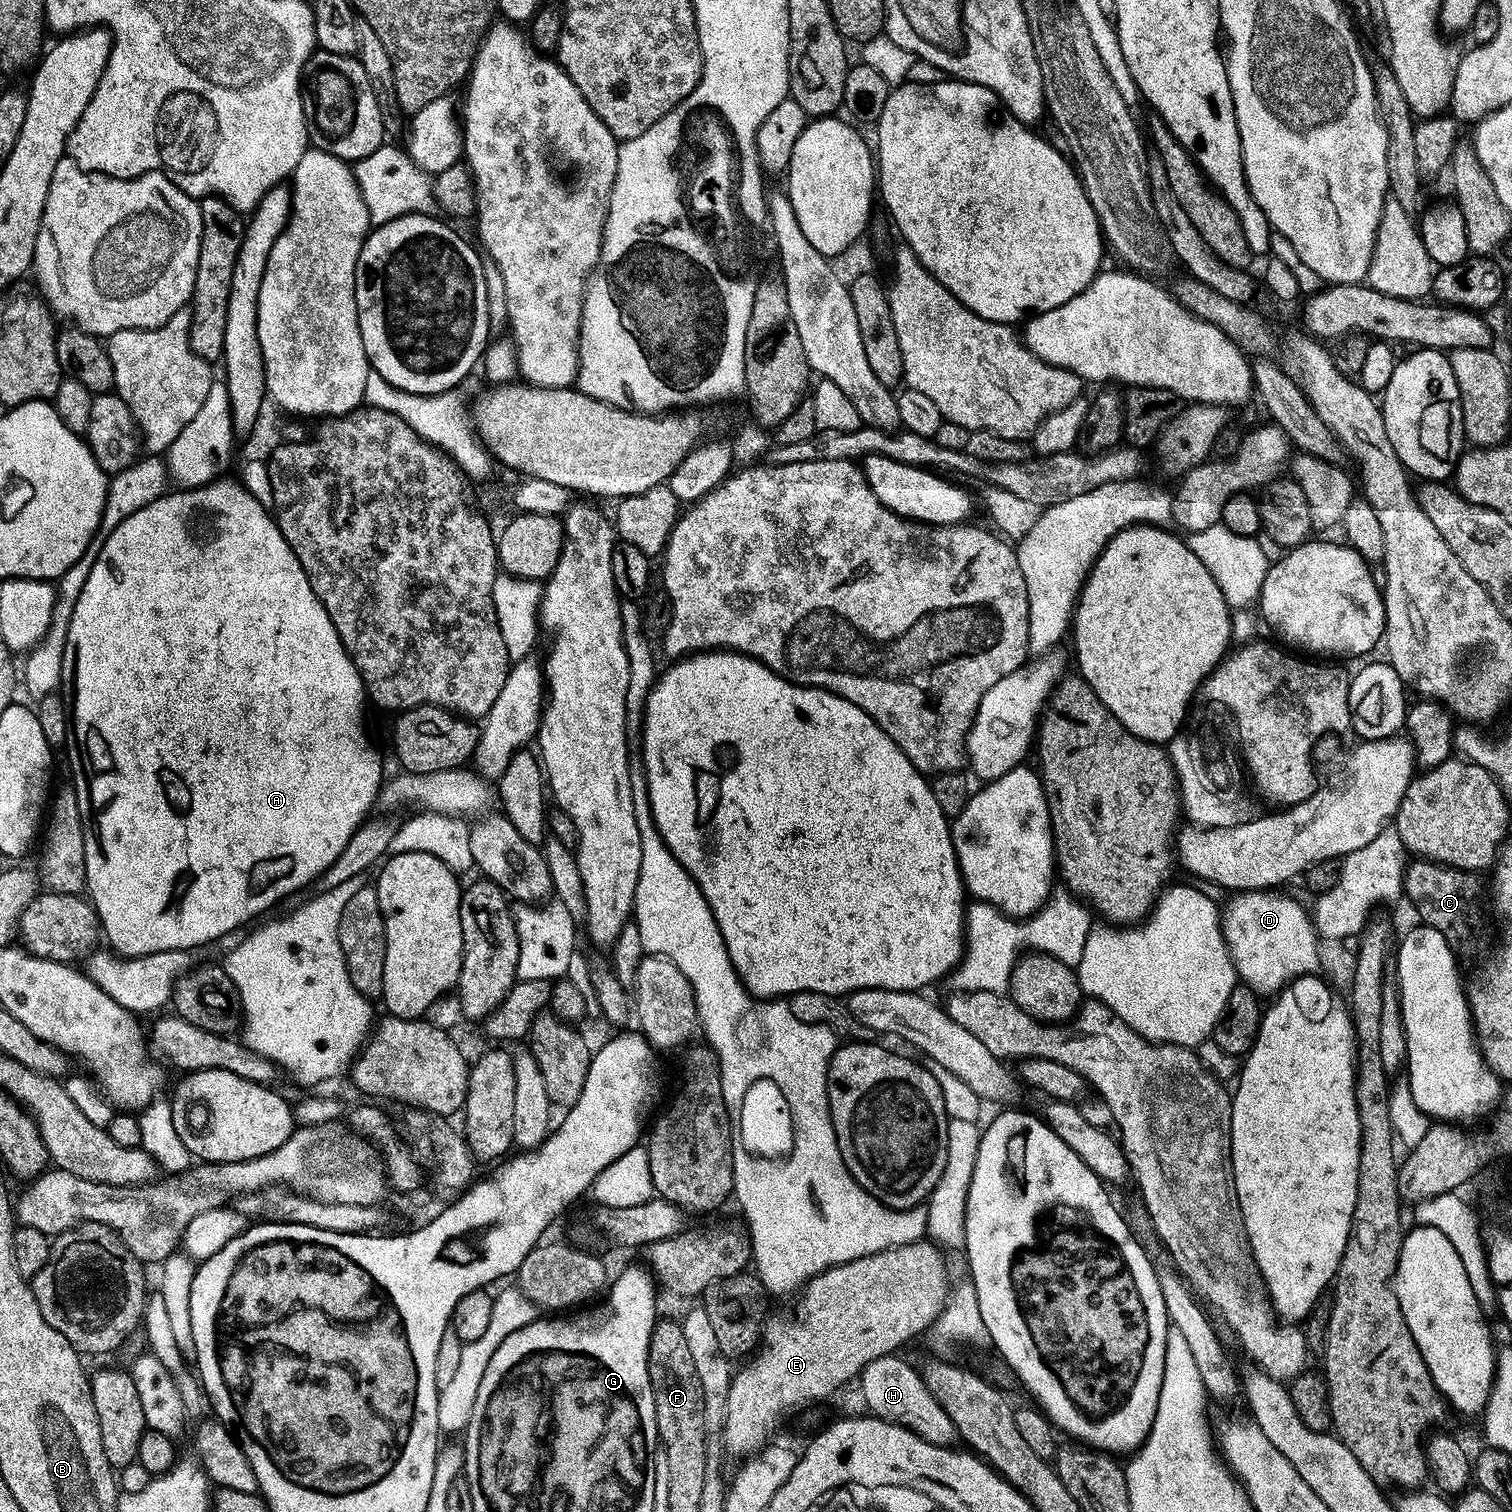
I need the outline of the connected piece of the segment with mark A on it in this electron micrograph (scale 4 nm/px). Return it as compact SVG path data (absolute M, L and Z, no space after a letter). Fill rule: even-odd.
M217 478L217 479L215 479L215 480L213 480L213 481L212 481L212 483L211 483L211 484L205 484L205 485L203 485L203 486L201 486L201 487L198 487L198 488L194 488L194 489L191 489L191 490L176 490L176 491L180 491L180 492L173 492L173 490L172 490L172 491L169 491L169 492L168 492L168 493L167 493L167 494L165 494L165 495L162 495L162 496L160 496L160 497L158 497L158 499L157 499L157 500L154 500L154 501L152 501L152 502L150 502L150 504L149 504L149 505L146 505L146 506L142 506L142 508L141 508L141 509L140 509L140 510L138 510L138 511L137 511L137 512L136 512L136 513L134 513L134 514L130 514L130 516L129 516L129 517L126 517L126 519L125 519L125 520L124 520L124 521L122 521L122 522L121 522L121 524L120 524L120 525L119 525L119 526L117 526L117 528L116 528L116 529L115 529L115 530L114 530L114 531L113 531L113 533L112 533L112 534L110 534L110 536L109 536L109 537L108 537L108 538L106 538L106 542L105 542L105 544L104 544L104 545L103 545L103 546L102 546L102 548L101 548L101 553L100 553L100 554L98 554L98 558L97 558L97 561L96 561L96 562L94 562L94 566L92 566L92 567L91 567L91 569L90 569L90 574L88 574L88 575L87 575L87 577L86 577L86 582L85 582L85 585L84 585L84 586L82 586L82 588L81 588L81 593L80 593L80 594L78 594L78 598L77 598L77 604L76 604L76 605L75 605L75 606L74 606L74 610L73 610L73 616L72 616L72 617L71 617L71 618L70 618L70 624L69 624L69 633L68 633L68 634L66 634L66 642L65 642L65 654L64 654L64 657L63 657L63 658L62 658L62 672L61 672L61 680L60 680L60 684L59 684L59 687L58 687L58 692L59 692L59 695L61 695L61 696L63 696L63 698L64 698L64 705L65 705L65 706L66 706L66 710L67 710L67 711L68 711L68 727L69 727L69 729L68 729L68 743L67 743L67 745L66 745L66 751L68 751L68 760L69 760L69 762L70 762L70 763L72 763L72 780L70 780L70 784L71 784L71 787L73 787L73 788L75 788L75 789L76 789L76 797L77 797L77 798L78 798L78 810L79 810L79 811L80 811L80 813L81 813L81 814L82 814L82 822L83 822L83 823L84 823L84 836L85 836L85 878L86 878L86 880L87 880L87 887L86 887L86 896L87 896L87 899L88 899L88 900L89 900L89 901L90 901L90 903L91 903L91 905L92 905L92 907L93 907L93 908L95 908L95 909L96 909L96 917L97 917L97 918L99 918L99 920L100 920L100 927L101 927L101 929L102 929L102 932L103 932L103 935L104 935L104 936L105 936L105 937L106 937L106 940L107 940L107 936L108 936L108 940L109 940L109 942L110 942L110 943L112 943L112 944L113 944L113 945L112 945L112 944L109 944L109 945L111 945L111 947L112 947L112 948L113 948L113 949L115 949L115 951L116 951L116 952L117 952L117 953L119 953L119 955L121 955L121 956L123 956L123 957L125 957L125 958L127 958L127 957L129 957L129 956L145 956L145 955L146 955L146 954L150 954L150 953L151 953L151 952L179 952L179 951L181 951L181 950L193 950L193 949L192 949L192 948L196 948L196 947L198 947L198 946L199 946L199 944L208 944L208 943L210 943L210 942L211 942L211 940L220 940L220 939L222 939L222 938L223 938L223 936L224 936L224 935L226 935L226 934L227 934L227 932L232 932L232 931L234 931L234 930L235 930L235 928L240 928L240 927L242 927L242 926L243 926L243 924L244 924L244 923L246 923L246 922L247 922L247 920L252 920L252 919L254 919L254 918L255 918L255 916L260 916L260 915L262 915L262 914L263 914L263 912L264 912L264 911L266 911L266 910L267 910L267 908L272 908L272 907L274 907L274 906L275 906L275 904L276 904L276 903L278 903L278 902L279 902L279 900L280 900L280 899L282 899L282 898L283 898L283 896L288 896L288 895L290 895L290 894L291 894L291 892L296 892L296 891L298 891L298 890L299 890L299 888L304 888L304 887L306 887L306 886L307 886L307 884L308 884L308 887L309 887L309 885L311 885L311 884L312 884L312 883L313 883L313 882L315 882L315 880L316 880L316 879L318 879L318 877L319 877L319 876L320 876L320 875L321 875L321 874L323 874L323 872L324 872L324 871L325 871L325 870L327 870L327 868L328 868L328 867L329 867L329 866L331 866L331 864L333 864L333 862L335 862L335 861L336 861L336 860L337 860L337 858L338 858L338 857L339 857L339 856L340 856L340 855L341 855L341 854L342 854L342 850L343 850L343 849L344 849L344 847L345 847L345 846L346 846L346 845L348 845L348 843L349 843L349 842L350 842L350 838L351 838L351 837L352 837L352 836L353 836L353 834L354 834L354 833L356 833L356 832L357 832L357 831L358 831L358 829L360 829L360 825L361 825L361 824L363 824L363 823L365 823L365 821L367 821L367 820L368 820L368 819L369 819L369 816L370 816L370 813L368 813L368 811L370 811L370 810L371 810L371 808L372 808L372 804L373 804L373 808L374 808L374 805L375 805L375 804L376 804L376 803L377 803L377 800L378 800L378 797L379 797L379 795L380 795L380 790L381 790L381 787L382 787L382 779L381 779L381 780L380 780L380 756L379 756L379 754L378 754L378 753L376 753L376 748L375 748L375 746L374 746L374 745L372 745L372 740L371 740L371 738L370 738L370 737L368 737L368 728L367 728L367 726L366 726L366 725L364 725L364 704L365 704L365 705L366 705L366 693L365 693L365 691L364 691L364 677L363 677L363 676L361 676L361 674L360 674L360 672L359 672L359 671L358 671L358 669L357 669L357 668L356 668L356 667L355 667L355 666L354 666L354 662L353 662L353 661L352 661L352 659L350 659L350 658L349 658L349 657L348 657L348 655L347 655L347 654L346 654L346 650L345 650L345 649L344 649L344 647L343 647L343 646L342 646L342 638L338 638L338 630L334 630L334 622L330 622L330 614L326 614L326 610L325 610L325 609L324 609L324 607L323 607L323 606L322 606L322 602L321 602L321 601L320 601L320 600L319 600L319 598L318 598L318 597L317 597L317 596L316 596L316 595L315 595L315 594L314 594L314 590L313 590L313 589L312 589L312 587L311 587L311 586L310 586L310 582L309 582L309 581L308 581L308 579L307 579L307 578L306 578L306 570L302 570L302 566L301 566L301 565L300 565L300 563L299 563L299 562L298 562L298 558L297 558L297 557L296 557L296 555L295 555L295 554L294 554L294 550L293 550L293 549L292 549L292 548L291 548L291 547L290 547L290 545L288 545L288 543L287 543L287 542L286 542L286 538L285 538L285 537L284 537L284 535L283 535L283 534L282 534L282 533L281 533L281 532L280 532L280 528L279 528L279 527L278 527L278 526L277 526L277 525L276 525L276 522L275 522L275 519L274 519L274 516L273 516L273 513L272 513L272 512L271 512L271 511L269 511L269 509L268 509L268 508L267 508L267 507L265 507L265 505L263 505L263 504L260 504L260 503L259 503L259 502L258 502L258 498L254 498L254 494L250 494L250 493L249 493L249 492L248 492L248 491L247 491L247 489L245 489L245 488L244 488L244 486L243 486L243 483L241 483L241 481L240 481L240 480L239 480L239 479L236 479L236 478L233 478L233 480L224 480L224 479L228 479L228 478Z

